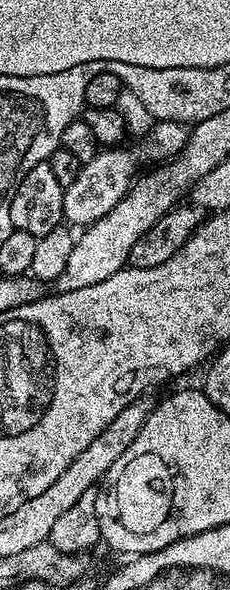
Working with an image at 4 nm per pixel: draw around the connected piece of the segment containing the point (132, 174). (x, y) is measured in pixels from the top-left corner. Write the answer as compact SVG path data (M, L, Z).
M155 121L153 125L150 135L139 144L138 154L134 150L126 150L127 148L102 148L92 160L82 163L80 176L76 176L76 180L72 180L72 184L65 186L62 192L62 216L71 227L85 228L100 220L100 216L108 216L108 212L112 212L112 208L120 204L122 197L133 186L139 173L138 158L142 162L165 163L181 150L191 131L191 127L185 122Z

